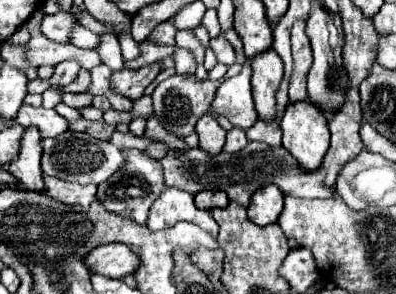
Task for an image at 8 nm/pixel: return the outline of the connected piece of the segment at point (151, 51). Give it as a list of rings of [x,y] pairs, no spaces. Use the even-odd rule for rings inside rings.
[[[139,45],[141,47],[141,57],[137,61],[127,61],[127,67],[141,69],[143,65],[151,65],[155,61],[161,61],[173,53],[173,47],[161,47],[161,45]]]

